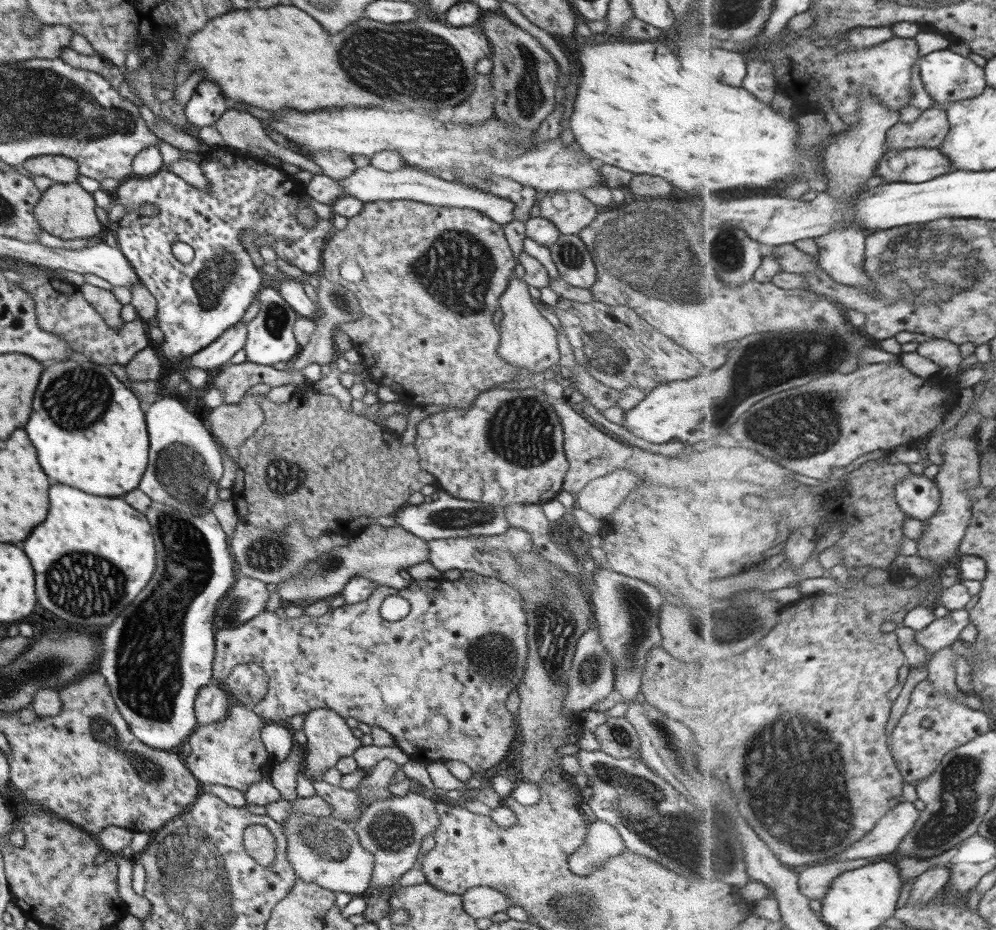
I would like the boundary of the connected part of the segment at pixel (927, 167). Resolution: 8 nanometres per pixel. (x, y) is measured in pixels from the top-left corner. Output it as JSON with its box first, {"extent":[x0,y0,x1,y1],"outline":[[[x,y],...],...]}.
{"extent":[876,148,957,184],"outline":[[[910,148],[908,150],[888,150],[879,164],[876,176],[886,178],[888,183],[908,182],[920,184],[954,172],[957,172],[957,166],[942,149]]]}

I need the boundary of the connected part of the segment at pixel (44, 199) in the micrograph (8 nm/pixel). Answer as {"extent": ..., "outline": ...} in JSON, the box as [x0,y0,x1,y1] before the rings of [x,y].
{"extent":[34,183,104,241],"outline":[[[53,183],[42,193],[40,201],[34,207],[34,218],[44,231],[64,241],[90,239],[102,235],[104,226],[96,216],[93,194],[86,192],[78,183]]]}

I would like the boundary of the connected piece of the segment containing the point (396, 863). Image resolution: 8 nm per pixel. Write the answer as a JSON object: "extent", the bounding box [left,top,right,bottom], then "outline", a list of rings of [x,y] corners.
{"extent":[352,792,440,893],"outline":[[[409,792],[406,796],[376,800],[376,802],[365,808],[357,820],[352,822],[358,839],[360,839],[360,844],[365,849],[368,849],[368,852],[371,852],[375,858],[373,875],[369,886],[375,893],[379,893],[386,886],[392,886],[392,884],[398,882],[405,872],[415,867],[414,862],[416,862],[416,856],[420,852],[422,840],[429,834],[434,835],[440,824],[440,819],[434,806],[436,806],[435,799],[424,798],[418,793]]]}

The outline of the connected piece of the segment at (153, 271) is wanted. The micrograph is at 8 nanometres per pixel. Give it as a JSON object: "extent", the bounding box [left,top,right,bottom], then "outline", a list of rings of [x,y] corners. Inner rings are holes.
{"extent":[112,149,335,362],"outline":[[[213,149],[204,155],[204,165],[201,166],[202,175],[208,178],[208,192],[198,190],[167,171],[156,172],[148,177],[130,176],[130,178],[112,194],[114,204],[132,207],[124,218],[118,221],[115,232],[119,250],[131,262],[134,270],[141,278],[140,282],[152,293],[157,300],[155,325],[164,333],[162,352],[168,362],[182,362],[190,358],[202,348],[206,348],[220,338],[228,328],[234,327],[242,321],[244,314],[254,302],[255,296],[263,288],[262,277],[252,262],[250,254],[240,244],[240,232],[244,228],[253,228],[255,237],[266,234],[274,238],[271,248],[276,251],[278,258],[298,266],[304,274],[314,274],[322,271],[322,250],[335,230],[331,219],[316,218],[316,226],[306,228],[298,222],[298,209],[310,207],[306,198],[305,188],[293,176],[282,174],[280,168],[267,164],[261,158],[249,154],[247,151],[236,149]],[[150,204],[158,207],[158,214],[142,216],[136,207]],[[183,242],[194,249],[192,263],[180,263],[172,254],[172,245]]]}

